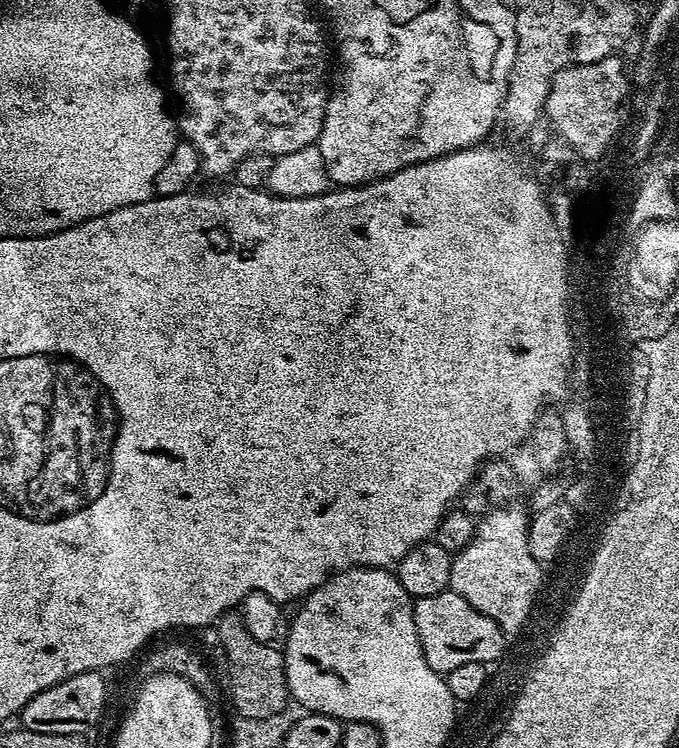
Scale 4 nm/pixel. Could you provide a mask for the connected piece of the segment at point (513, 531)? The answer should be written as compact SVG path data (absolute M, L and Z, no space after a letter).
M486 493L482 503L484 517L476 520L476 532L468 545L453 555L448 586L466 598L474 610L482 610L482 614L494 617L505 628L516 630L525 623L536 587L540 587L546 578L543 556L532 542L537 501L525 498L521 504L505 502Z

